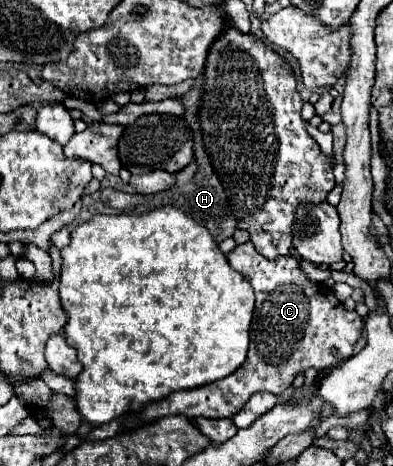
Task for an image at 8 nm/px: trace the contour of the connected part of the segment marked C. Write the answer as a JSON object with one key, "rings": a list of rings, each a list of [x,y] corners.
{"rings":[[[245,242],[229,252],[227,260],[237,272],[247,276],[257,294],[247,360],[227,378],[193,390],[177,390],[163,400],[149,402],[137,414],[127,412],[123,420],[127,430],[133,430],[141,424],[151,424],[153,420],[169,414],[185,414],[187,418],[235,416],[255,392],[267,390],[281,394],[293,384],[297,374],[303,374],[309,368],[319,370],[335,366],[353,354],[353,348],[363,332],[363,318],[357,312],[347,312],[331,288],[311,282],[299,270],[299,262],[293,256],[267,260],[251,242]]]}

